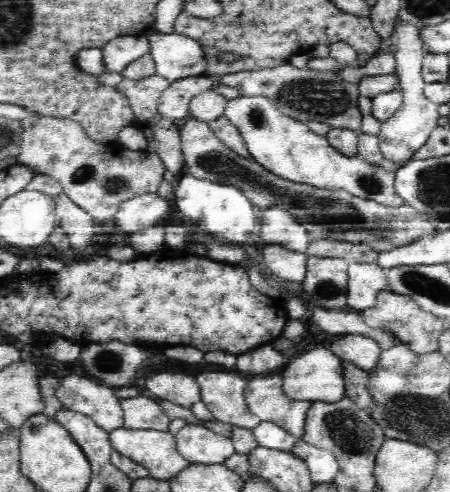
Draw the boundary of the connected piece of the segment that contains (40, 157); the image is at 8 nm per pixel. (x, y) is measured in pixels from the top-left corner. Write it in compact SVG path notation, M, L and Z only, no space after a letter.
M36 114L26 116L20 120L20 123L22 124L22 139L20 139L18 163L58 181L63 193L76 205L82 206L84 211L90 213L96 223L111 220L119 211L120 204L134 197L155 193L162 181L165 181L164 173L167 168L159 155L149 148L133 151L125 148L118 141L112 144L98 143L86 133L83 126L71 118Z

